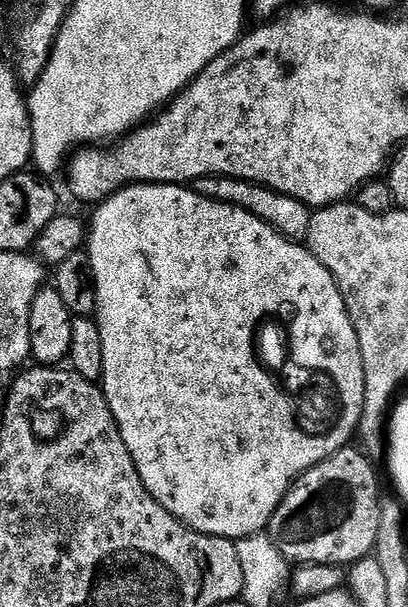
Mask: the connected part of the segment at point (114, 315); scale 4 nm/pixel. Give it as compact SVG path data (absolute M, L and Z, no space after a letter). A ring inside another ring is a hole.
M133 183L104 199L92 211L95 212L89 218L85 250L91 259L91 272L95 278L95 315L101 329L101 349L105 349L101 390L103 398L107 400L107 408L111 410L111 416L115 418L115 424L121 433L121 441L125 441L125 449L129 449L129 457L133 457L133 465L145 489L169 514L192 531L200 531L202 535L238 541L266 532L271 526L273 513L287 496L292 482L304 475L310 467L317 466L336 451L348 446L359 426L365 401L365 369L361 345L357 341L353 321L347 315L347 306L339 292L339 286L325 269L325 265L321 265L321 261L317 261L317 257L313 257L303 243L286 239L281 232L275 231L253 213L228 203L218 203L216 199L207 199L187 185ZM291 303L323 303L323 311L327 311L323 319L335 319L335 323L331 323L331 331L335 331L335 327L343 327L343 359L335 363L335 375L339 375L343 387L347 387L347 415L343 415L339 431L333 432L327 439L305 438L295 427L295 423L291 423L291 410L287 408L283 395L279 395L279 391L275 391L275 386L268 381L267 375L263 375L263 371L259 371L259 367L251 363L251 323L255 323L255 319L259 319L263 311L283 311L283 307L291 311Z

